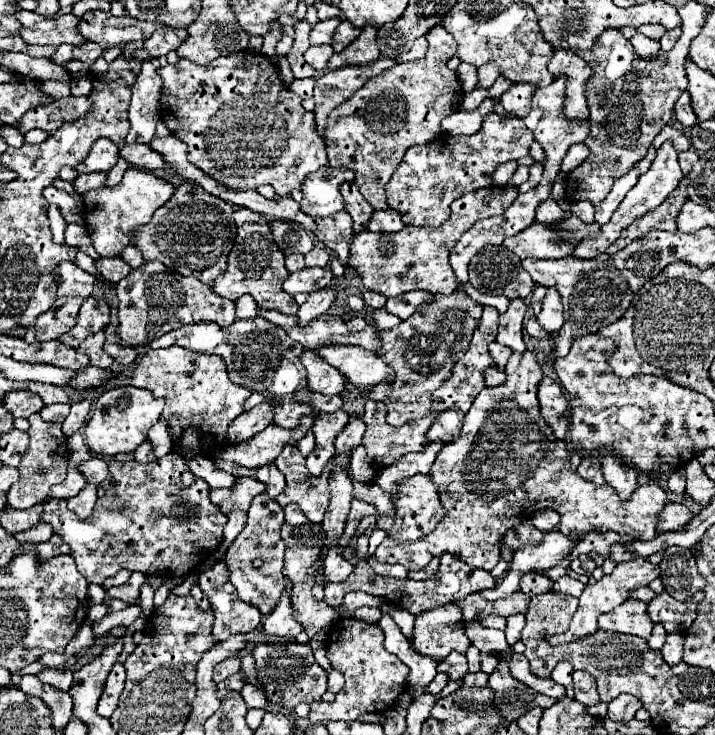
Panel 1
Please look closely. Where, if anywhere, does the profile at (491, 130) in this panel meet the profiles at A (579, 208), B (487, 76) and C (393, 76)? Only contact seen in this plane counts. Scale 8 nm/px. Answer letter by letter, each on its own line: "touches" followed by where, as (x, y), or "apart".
A: apart
B: apart
C: touches (401, 161)

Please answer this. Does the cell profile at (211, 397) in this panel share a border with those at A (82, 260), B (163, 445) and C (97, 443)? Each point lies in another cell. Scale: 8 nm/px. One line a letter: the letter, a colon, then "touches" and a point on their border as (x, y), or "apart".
A: apart
B: touches (169, 432)
C: touches (153, 396)

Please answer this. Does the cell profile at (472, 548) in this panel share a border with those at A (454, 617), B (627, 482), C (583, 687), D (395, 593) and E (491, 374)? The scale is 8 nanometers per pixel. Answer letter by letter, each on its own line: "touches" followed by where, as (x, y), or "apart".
A: apart
B: touches (617, 493)
C: apart
D: touches (464, 562)
E: touches (498, 384)

